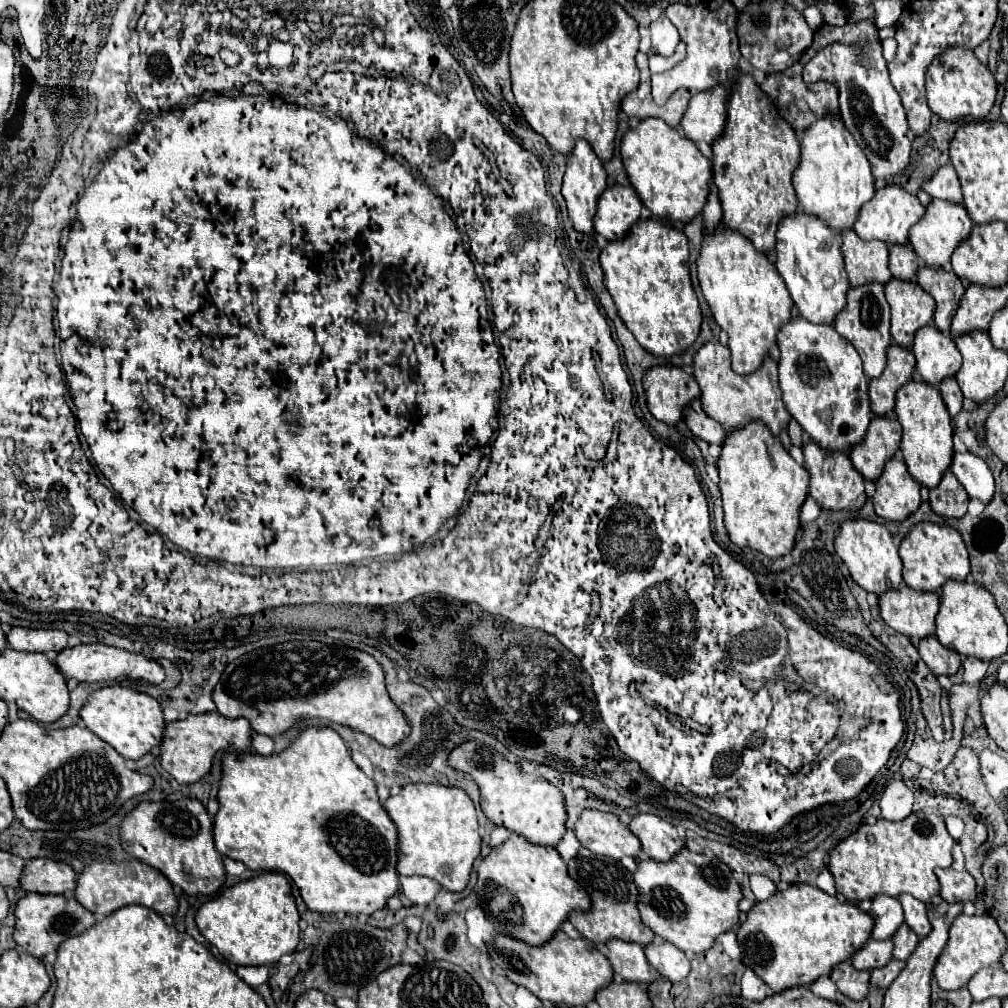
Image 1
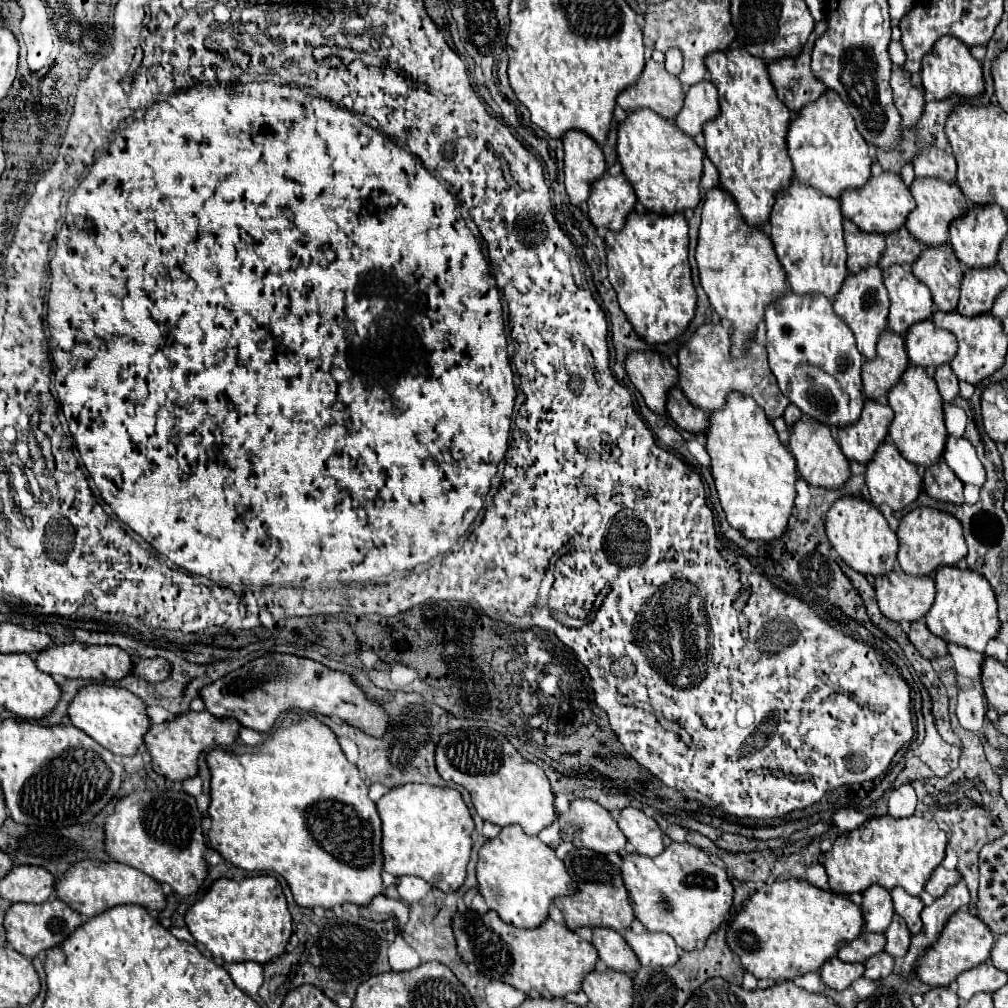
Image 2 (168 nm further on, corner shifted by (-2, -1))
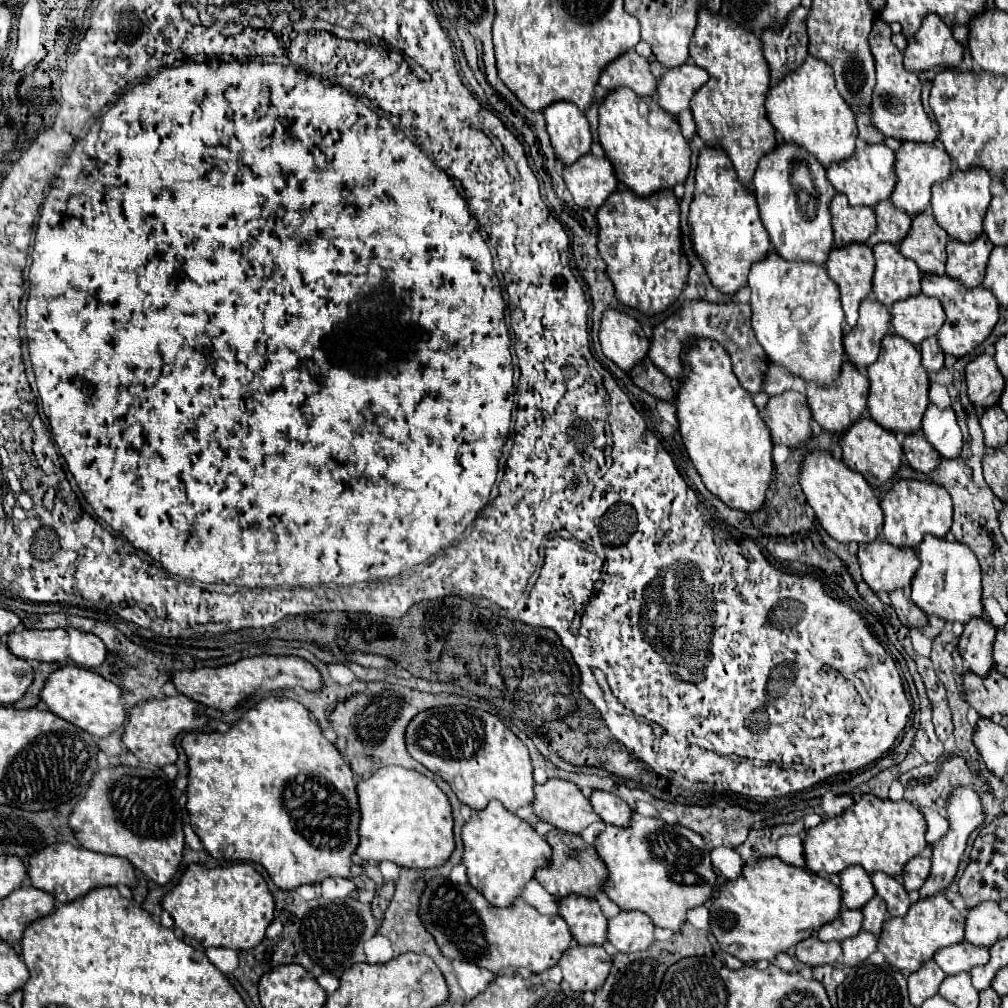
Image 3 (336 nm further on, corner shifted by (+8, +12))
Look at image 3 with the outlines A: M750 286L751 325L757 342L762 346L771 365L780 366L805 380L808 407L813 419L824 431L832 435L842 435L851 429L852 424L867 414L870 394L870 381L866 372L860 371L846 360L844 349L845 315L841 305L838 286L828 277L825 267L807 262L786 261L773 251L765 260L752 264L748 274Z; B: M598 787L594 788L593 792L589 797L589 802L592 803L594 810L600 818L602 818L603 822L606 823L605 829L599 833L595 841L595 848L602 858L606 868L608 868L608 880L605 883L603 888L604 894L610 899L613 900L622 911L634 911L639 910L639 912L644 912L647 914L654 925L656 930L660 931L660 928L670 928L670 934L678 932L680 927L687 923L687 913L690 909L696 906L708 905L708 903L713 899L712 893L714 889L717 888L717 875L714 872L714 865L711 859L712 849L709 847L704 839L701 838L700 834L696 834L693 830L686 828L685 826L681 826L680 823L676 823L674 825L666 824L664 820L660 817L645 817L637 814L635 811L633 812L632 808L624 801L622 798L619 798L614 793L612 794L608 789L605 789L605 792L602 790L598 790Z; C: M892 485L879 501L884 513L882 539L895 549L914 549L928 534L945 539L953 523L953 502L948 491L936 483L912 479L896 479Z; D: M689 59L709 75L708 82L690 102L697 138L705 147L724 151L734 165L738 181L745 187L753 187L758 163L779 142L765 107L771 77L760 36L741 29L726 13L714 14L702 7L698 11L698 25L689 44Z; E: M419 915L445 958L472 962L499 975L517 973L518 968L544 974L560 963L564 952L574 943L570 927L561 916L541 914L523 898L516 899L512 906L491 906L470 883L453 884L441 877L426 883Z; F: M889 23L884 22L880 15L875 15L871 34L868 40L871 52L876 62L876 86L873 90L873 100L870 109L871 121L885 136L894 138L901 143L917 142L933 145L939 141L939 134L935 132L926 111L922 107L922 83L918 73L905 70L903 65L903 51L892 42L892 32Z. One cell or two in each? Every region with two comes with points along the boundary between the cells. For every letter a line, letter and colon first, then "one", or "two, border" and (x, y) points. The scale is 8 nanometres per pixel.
A: two, border (845, 359), (839, 376), (830, 386), (820, 388), (806, 381)
B: two, border (633, 812), (629, 825), (622, 828), (616, 825), (607, 825)
C: one
D: one
E: one
F: one

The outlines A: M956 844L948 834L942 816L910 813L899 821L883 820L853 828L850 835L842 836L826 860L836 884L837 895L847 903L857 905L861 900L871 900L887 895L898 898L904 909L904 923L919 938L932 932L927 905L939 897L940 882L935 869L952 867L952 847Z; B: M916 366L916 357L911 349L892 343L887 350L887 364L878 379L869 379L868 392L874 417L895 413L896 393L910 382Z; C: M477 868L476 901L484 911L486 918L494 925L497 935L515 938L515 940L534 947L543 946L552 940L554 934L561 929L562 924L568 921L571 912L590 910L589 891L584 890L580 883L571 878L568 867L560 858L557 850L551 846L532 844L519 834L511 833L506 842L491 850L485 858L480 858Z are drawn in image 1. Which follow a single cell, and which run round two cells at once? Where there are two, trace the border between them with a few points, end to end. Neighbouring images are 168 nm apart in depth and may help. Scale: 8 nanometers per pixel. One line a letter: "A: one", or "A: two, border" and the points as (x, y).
A: two, border (897, 897), (902, 893), (907, 893), (920, 899), (926, 905)
B: one
C: one

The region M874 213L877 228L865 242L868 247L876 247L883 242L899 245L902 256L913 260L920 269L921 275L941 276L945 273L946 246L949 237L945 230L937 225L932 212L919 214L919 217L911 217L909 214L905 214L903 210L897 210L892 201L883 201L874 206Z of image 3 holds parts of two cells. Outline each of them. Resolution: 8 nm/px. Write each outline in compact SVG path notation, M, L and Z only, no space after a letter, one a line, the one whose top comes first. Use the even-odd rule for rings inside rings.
M892 201L880 202L874 206L874 213L877 228L865 242L868 247L876 247L883 242L900 245L900 242L908 237L913 217L905 214L903 210L897 210Z
M922 213L913 217L908 237L900 242L899 250L904 258L915 262L921 275L941 276L945 273L948 240L948 234L937 225L933 213Z

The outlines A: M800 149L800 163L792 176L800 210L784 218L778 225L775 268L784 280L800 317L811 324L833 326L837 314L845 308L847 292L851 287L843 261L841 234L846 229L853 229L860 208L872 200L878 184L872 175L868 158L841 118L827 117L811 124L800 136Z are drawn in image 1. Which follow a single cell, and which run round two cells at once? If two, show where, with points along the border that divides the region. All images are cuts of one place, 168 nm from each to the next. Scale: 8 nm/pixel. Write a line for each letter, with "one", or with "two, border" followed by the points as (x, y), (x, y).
A: two, border (799, 210), (819, 217), (833, 231), (840, 235)

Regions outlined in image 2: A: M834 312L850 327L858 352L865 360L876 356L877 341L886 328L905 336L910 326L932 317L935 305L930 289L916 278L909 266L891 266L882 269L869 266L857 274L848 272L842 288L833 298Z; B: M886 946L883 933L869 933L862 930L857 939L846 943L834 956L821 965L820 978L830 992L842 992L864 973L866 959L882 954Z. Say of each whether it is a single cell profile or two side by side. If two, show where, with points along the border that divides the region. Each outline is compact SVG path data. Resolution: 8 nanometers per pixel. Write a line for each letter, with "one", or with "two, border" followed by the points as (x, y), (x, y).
A: two, border (883, 269), (882, 281), (888, 298), (887, 327)
B: two, border (836, 956), (847, 962), (862, 963)

